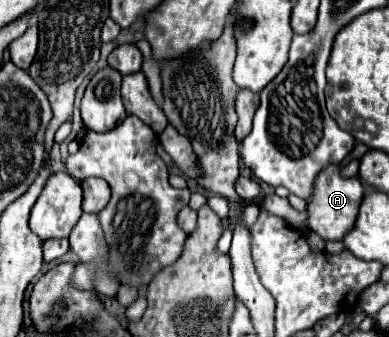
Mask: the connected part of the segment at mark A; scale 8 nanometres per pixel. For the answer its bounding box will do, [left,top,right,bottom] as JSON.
[308,164,364,242]

